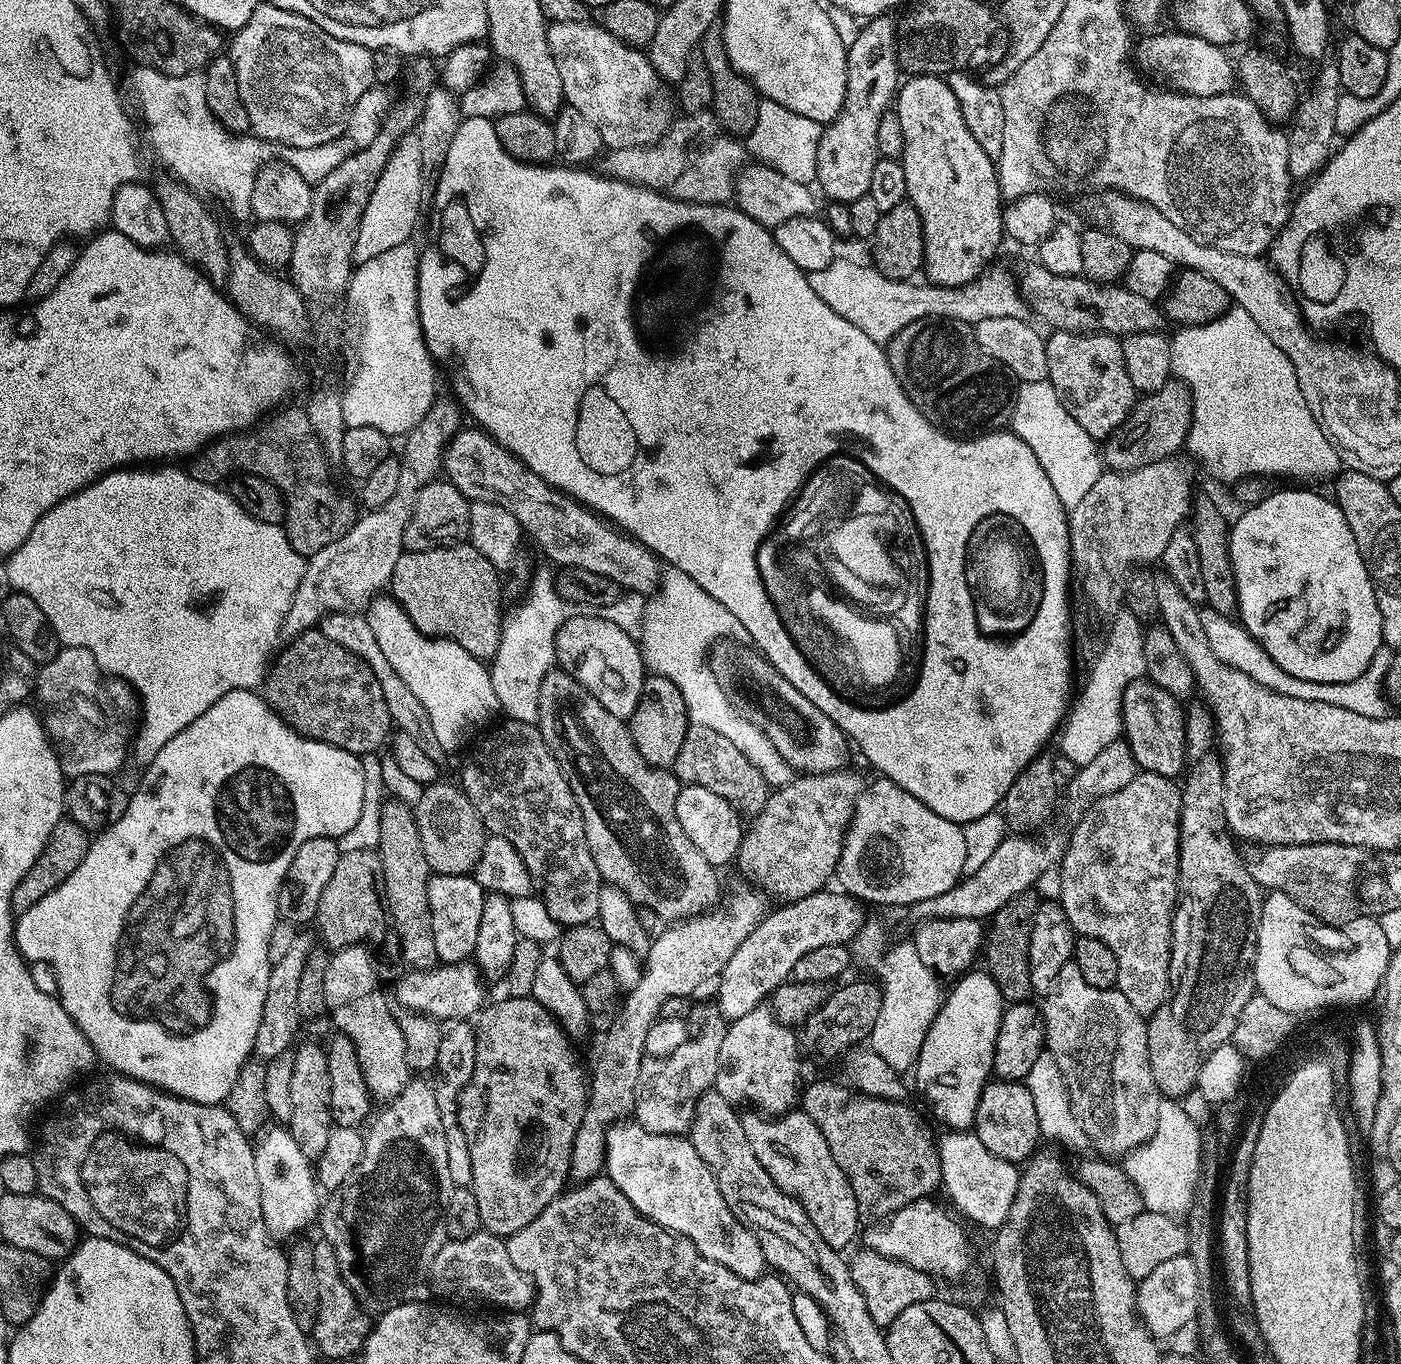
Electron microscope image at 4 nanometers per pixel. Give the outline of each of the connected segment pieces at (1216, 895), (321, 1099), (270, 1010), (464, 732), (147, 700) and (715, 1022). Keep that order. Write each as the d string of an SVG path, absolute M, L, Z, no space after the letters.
M1211 754L1202 758L1201 761L1191 764L1182 776L1182 787L1180 788L1180 886L1176 898L1176 908L1172 912L1172 957L1168 967L1168 975L1174 987L1163 1006L1153 1012L1146 1020L1150 1070L1154 1074L1156 1088L1164 1098L1184 1098L1180 1096L1184 1096L1188 1091L1193 1091L1196 1088L1196 1079L1204 1064L1204 1059L1220 1045L1231 1041L1232 1031L1238 1022L1238 1014L1242 1014L1242 1006L1246 1006L1246 1002L1250 1002L1250 998L1254 995L1252 960L1256 957L1256 931L1260 925L1260 911L1264 905L1265 893L1260 885L1254 882L1252 875L1248 873L1247 863L1242 859L1242 856L1236 853L1236 848L1232 843L1234 843L1234 837L1228 831L1228 823L1224 821L1224 765L1215 755Z
M301 1043L294 1052L294 1075L290 1078L290 1118L286 1127L294 1142L302 1149L302 1154L313 1162L319 1160L322 1150L334 1127L330 1114L330 1066L328 1054L319 1043Z
M308 930L297 931L286 954L282 954L272 965L270 982L266 986L266 1006L262 1006L262 1022L258 1022L258 1034L252 1047L253 1053L265 1062L281 1056L297 1043L296 1031L302 1028L298 1014L298 980L302 978L302 966L306 966L306 958L313 951L314 944Z
M390 594L377 595L368 605L366 615L386 662L394 666L394 674L398 674L398 678L410 686L414 698L422 702L422 710L426 710L430 718L431 739L443 751L445 748L452 752L462 747L479 728L487 729L497 719L500 704L485 661L474 658L474 654L458 646L458 642L420 632Z
M129 466L127 468L118 468L114 472L107 472L105 476L97 478L93 484L87 484L81 492L75 492L70 498L66 498L62 502L58 502L46 514L42 514L42 518L38 518L38 522L34 526L34 530L30 530L30 534L26 538L26 542L22 542L22 546L18 546L18 550L12 553L6 561L8 569L8 577L12 583L15 591L26 594L30 598L34 598L34 602L42 601L42 614L46 614L46 618L50 622L50 626L56 631L56 636L60 639L63 647L85 647L86 650L96 656L97 666L100 667L102 673L109 677L121 676L124 680L129 680L130 683L136 687L138 695L144 699L144 717L140 720L140 729L136 732L136 745L131 746L130 752L141 766L151 764L154 754L158 754L158 750L162 750L162 746L166 746L166 742L170 742L170 738L174 738L174 734L178 734L182 730L186 730L186 726L190 726L190 722L194 722L194 718L198 718L202 714L206 714L206 710L210 710L210 706L214 706L214 702L218 702L218 698L222 698L226 694L230 694L239 688L249 688L252 690L259 689L264 683L264 677L270 667L270 661L273 659L274 653L277 651L276 643L281 643L282 637L280 631L282 630L282 622L286 618L286 614L292 605L294 598L294 590L298 590L298 582L302 582L302 574L304 573L304 565L306 563L305 557L298 554L298 550L294 550L294 546L290 546L288 536L285 534L283 527L279 524L271 524L270 522L259 521L258 518L252 517L239 504L238 501L231 495L228 490L223 487L215 488L215 483L207 480L199 480L194 478L191 471L180 468L168 468L172 466L156 466L151 472L151 467L148 466Z
M712 1010L708 1020L703 1022L700 1033L696 1037L694 1035L689 1037L684 1045L679 1046L678 1050L674 1050L672 1054L666 1054L665 1057L648 1056L645 1058L638 1074L634 1109L635 1123L656 1134L670 1134L671 1136L684 1136L691 1129L694 1122L696 1100L702 1098L702 1094L709 1091L716 1083L719 1051L722 1050L728 1025L729 1023L720 1013Z

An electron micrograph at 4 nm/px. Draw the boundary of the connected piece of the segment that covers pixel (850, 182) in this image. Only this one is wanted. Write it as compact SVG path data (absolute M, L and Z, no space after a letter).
M872 18L868 24L853 40L847 45L848 50L848 79L846 86L848 93L844 99L844 105L838 116L835 116L827 127L820 133L818 142L818 162L816 163L817 185L826 195L837 204L853 204L858 198L868 195L870 190L870 178L874 175L872 166L882 159L880 152L880 123L884 120L884 115L889 115L893 107L896 93L902 83L902 76L899 70L900 60L896 56L896 34L898 24L892 18Z

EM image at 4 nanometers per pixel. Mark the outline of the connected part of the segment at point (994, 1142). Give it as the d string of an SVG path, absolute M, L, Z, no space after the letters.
M999 1078L985 1084L978 1102L974 1133L983 1146L998 1158L1014 1165L1027 1161L1037 1151L1042 1137L1038 1126L1038 1114L1034 1111L1034 1098L1026 1084Z

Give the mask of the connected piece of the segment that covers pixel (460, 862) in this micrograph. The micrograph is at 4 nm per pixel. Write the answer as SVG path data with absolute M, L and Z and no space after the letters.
M444 783L429 784L423 789L421 801L414 807L417 830L431 871L462 876L471 873L476 866L482 854L486 829L464 789L455 783Z

